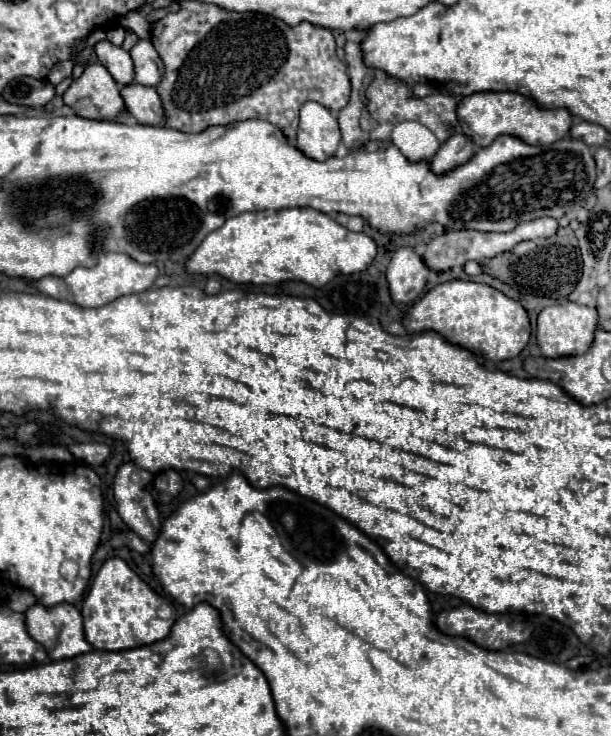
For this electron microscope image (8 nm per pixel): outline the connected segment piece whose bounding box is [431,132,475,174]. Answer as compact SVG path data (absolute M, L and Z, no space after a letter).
M463 132L451 134L445 144L441 144L439 152L431 158L431 168L435 174L443 174L443 170L451 170L451 166L459 166L459 162L467 162L475 150L475 144Z

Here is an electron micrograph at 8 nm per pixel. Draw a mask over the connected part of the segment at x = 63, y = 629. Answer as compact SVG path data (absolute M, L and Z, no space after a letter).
M61 602L51 608L47 608L45 604L35 604L35 606L27 608L25 624L27 624L27 632L31 634L31 638L35 638L39 644L43 644L53 660L73 658L75 654L85 654L85 652L93 650L93 646L83 636L81 612L73 604Z

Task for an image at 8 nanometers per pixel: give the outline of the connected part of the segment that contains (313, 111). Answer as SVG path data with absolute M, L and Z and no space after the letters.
M319 102L301 106L301 122L297 130L297 148L309 158L327 160L337 152L341 130L337 118Z

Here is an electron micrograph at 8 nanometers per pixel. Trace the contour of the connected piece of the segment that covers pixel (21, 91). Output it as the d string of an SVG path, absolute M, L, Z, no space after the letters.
M23 76L7 84L7 88L3 90L3 98L11 104L39 108L55 98L55 86L49 80L35 80Z

